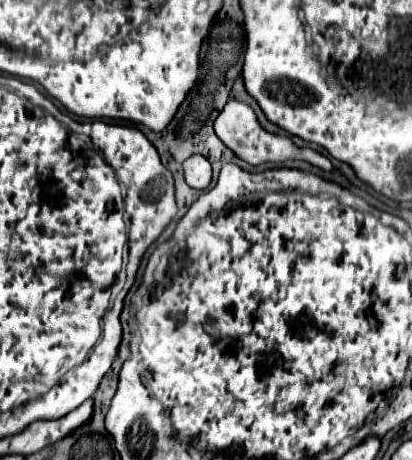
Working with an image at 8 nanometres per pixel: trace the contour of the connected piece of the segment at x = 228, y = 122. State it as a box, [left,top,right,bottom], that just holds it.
[215,102,333,172]

